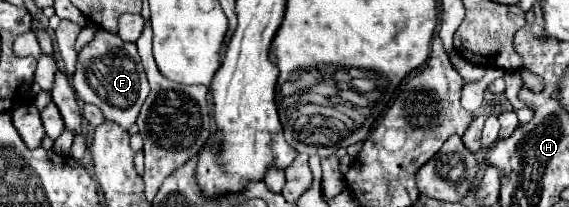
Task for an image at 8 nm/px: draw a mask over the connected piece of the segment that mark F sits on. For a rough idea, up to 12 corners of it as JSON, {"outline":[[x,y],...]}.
{"outline":[[97,29],[77,97],[129,129],[149,95],[135,43]]}

